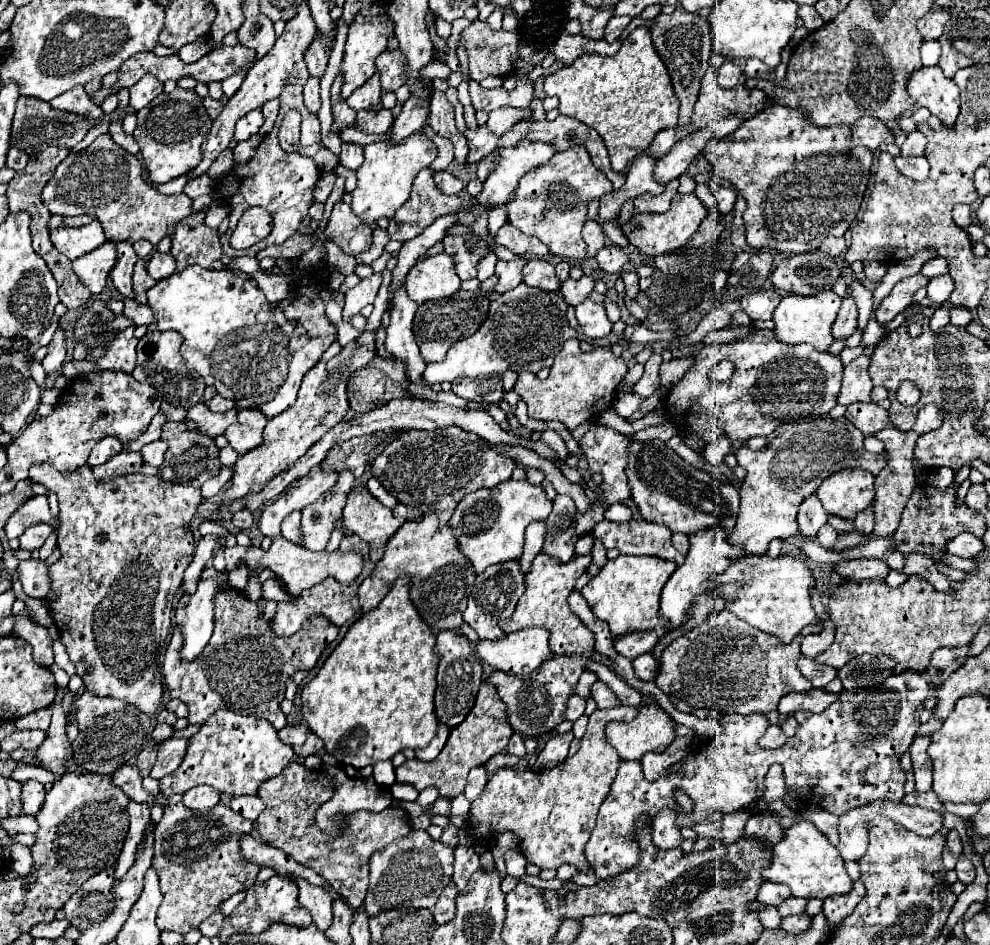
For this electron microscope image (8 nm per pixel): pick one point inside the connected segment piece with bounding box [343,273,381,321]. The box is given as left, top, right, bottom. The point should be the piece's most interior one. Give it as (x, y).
(355, 299)

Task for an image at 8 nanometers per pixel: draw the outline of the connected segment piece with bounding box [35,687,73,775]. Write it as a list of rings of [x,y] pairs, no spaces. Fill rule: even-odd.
[[[59,687],[53,705],[49,705],[49,709],[53,711],[51,715],[51,725],[49,725],[49,735],[45,739],[45,743],[39,747],[39,751],[35,753],[35,763],[57,773],[63,775],[63,767],[65,763],[71,759],[71,743],[67,741],[65,735],[65,711],[63,711],[63,697],[65,697],[67,689]]]

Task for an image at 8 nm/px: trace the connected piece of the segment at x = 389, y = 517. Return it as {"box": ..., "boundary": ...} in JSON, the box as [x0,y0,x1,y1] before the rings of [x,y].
{"box":[343,487,403,563],"boundary":[[[357,487],[349,493],[347,505],[343,509],[343,521],[349,533],[355,533],[369,543],[369,555],[373,563],[381,559],[387,539],[403,525],[403,519],[393,517],[393,513],[365,487]]]}

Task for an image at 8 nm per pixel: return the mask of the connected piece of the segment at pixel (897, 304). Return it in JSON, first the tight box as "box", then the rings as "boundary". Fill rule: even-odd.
{"box":[873,273,929,325],"boundary":[[[919,273],[901,279],[901,281],[893,287],[893,291],[891,291],[891,293],[881,301],[881,305],[877,307],[877,311],[875,311],[875,315],[873,315],[875,321],[881,323],[881,325],[893,321],[893,319],[911,303],[913,293],[915,293],[919,287],[925,287],[927,283],[929,283],[929,279],[923,277],[923,275],[919,275]]]}

